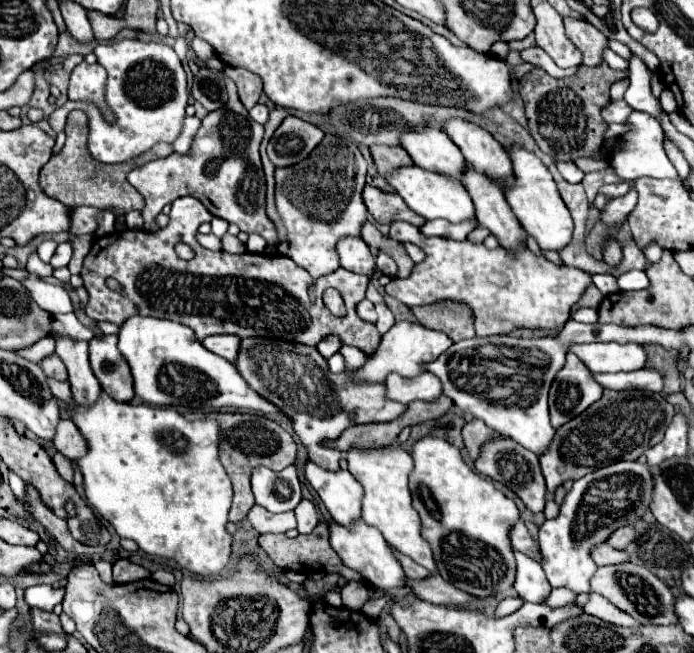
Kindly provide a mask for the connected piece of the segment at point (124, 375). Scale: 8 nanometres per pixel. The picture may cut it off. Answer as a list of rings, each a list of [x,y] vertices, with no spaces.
[[[106,335],[90,341],[90,365],[102,389],[116,401],[134,397],[130,367],[116,347],[118,335]]]

